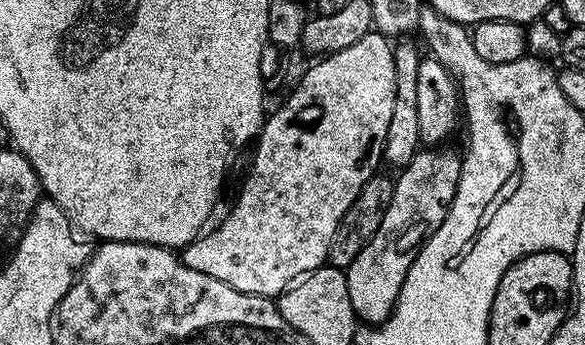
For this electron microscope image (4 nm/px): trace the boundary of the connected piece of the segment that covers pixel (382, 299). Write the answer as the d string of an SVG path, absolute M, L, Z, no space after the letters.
M441 150L418 151L411 163L400 169L401 177L396 177L391 206L387 206L387 214L383 214L383 222L375 238L371 238L367 246L359 250L359 258L355 258L345 272L351 306L358 321L366 325L380 326L393 313L407 278L407 270L413 265L413 259L425 241L435 234L435 230L439 230L449 212L449 203L457 193L462 157L458 153L456 156L453 152L437 151Z

